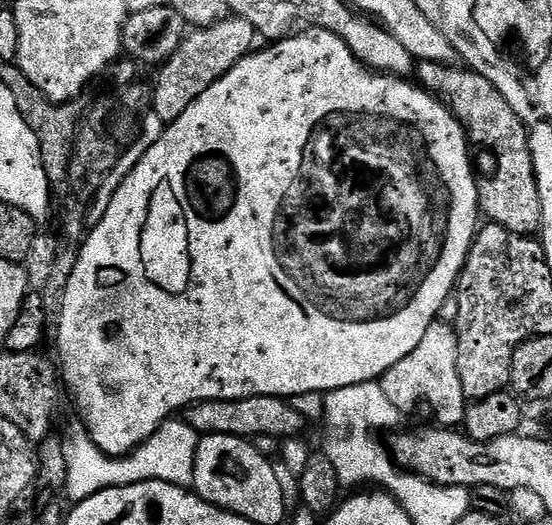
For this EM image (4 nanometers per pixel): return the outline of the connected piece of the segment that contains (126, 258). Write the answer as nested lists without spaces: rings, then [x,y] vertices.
[[[306,27],[306,28],[303,28],[303,29],[302,29],[302,30],[301,30],[301,31],[298,31],[298,32],[302,32],[302,33],[298,33],[298,34],[296,34],[296,33],[297,33],[297,32],[295,32],[295,33],[294,33],[294,34],[293,34],[293,35],[287,35],[287,36],[285,36],[285,37],[283,37],[283,38],[282,38],[282,40],[280,40],[280,41],[276,41],[276,42],[273,42],[273,43],[270,43],[270,44],[267,44],[267,45],[266,45],[266,46],[265,46],[265,47],[266,47],[266,48],[267,48],[267,49],[262,49],[262,50],[260,50],[260,49],[261,49],[261,48],[259,48],[259,49],[258,49],[258,50],[257,50],[257,51],[252,51],[252,52],[251,52],[251,53],[250,53],[250,54],[248,54],[248,56],[247,56],[247,57],[242,57],[242,58],[241,58],[241,59],[240,59],[240,63],[236,63],[236,67],[232,67],[232,71],[228,71],[228,75],[224,75],[224,76],[223,76],[223,77],[221,77],[221,79],[220,79],[220,80],[218,80],[218,81],[217,81],[217,82],[216,82],[216,83],[212,83],[212,87],[208,87],[208,91],[204,91],[204,95],[200,95],[200,99],[196,99],[196,100],[195,100],[195,101],[194,101],[194,102],[193,102],[193,103],[192,103],[192,107],[188,107],[188,111],[184,111],[184,115],[180,115],[180,119],[176,119],[176,120],[175,120],[175,121],[172,121],[172,122],[169,122],[169,124],[167,124],[167,125],[166,125],[166,126],[165,126],[165,128],[163,128],[163,129],[166,129],[166,130],[164,130],[164,131],[163,131],[163,133],[162,133],[162,134],[160,134],[160,135],[159,135],[159,137],[158,137],[158,138],[156,138],[156,139],[155,139],[155,141],[154,141],[154,142],[152,142],[152,143],[151,143],[151,145],[150,145],[150,146],[148,146],[148,147],[147,147],[147,149],[146,149],[146,154],[144,154],[144,155],[143,155],[143,157],[142,157],[142,158],[140,158],[140,159],[139,159],[139,161],[138,161],[138,162],[136,162],[136,163],[135,163],[135,165],[134,165],[134,170],[132,170],[132,171],[131,171],[131,173],[130,173],[130,174],[128,174],[128,175],[127,175],[127,177],[126,177],[126,178],[124,178],[124,179],[123,179],[123,181],[122,181],[122,182],[120,182],[120,183],[119,183],[119,185],[118,185],[118,190],[116,190],[116,191],[115,191],[115,193],[114,193],[114,194],[112,194],[112,195],[111,195],[111,197],[110,197],[110,202],[108,202],[108,203],[107,203],[107,205],[106,205],[106,214],[104,214],[104,215],[103,215],[103,217],[102,217],[102,218],[100,218],[100,219],[99,219],[99,221],[98,221],[98,226],[96,226],[96,227],[95,227],[95,229],[94,229],[94,226],[93,226],[93,228],[91,228],[91,229],[90,229],[90,230],[89,230],[89,232],[87,232],[87,234],[86,234],[86,239],[85,239],[85,241],[83,241],[83,242],[82,242],[82,244],[81,244],[81,246],[80,246],[80,248],[79,248],[79,250],[78,250],[78,257],[77,257],[77,259],[75,259],[75,260],[74,260],[74,262],[72,262],[72,268],[71,268],[71,269],[74,269],[74,270],[72,270],[72,271],[71,271],[71,273],[70,273],[70,278],[68,278],[68,279],[67,279],[67,281],[66,281],[66,290],[64,290],[64,291],[63,291],[63,293],[62,293],[62,314],[60,314],[60,315],[59,315],[59,317],[58,317],[58,357],[57,357],[57,356],[56,356],[56,361],[57,361],[57,364],[58,364],[58,365],[59,365],[59,366],[60,366],[60,377],[61,377],[61,380],[62,380],[62,381],[63,381],[63,382],[64,382],[64,385],[65,385],[65,388],[66,388],[66,389],[67,389],[67,390],[68,390],[68,393],[69,393],[69,389],[68,389],[68,388],[70,388],[70,393],[71,393],[71,395],[72,395],[72,396],[74,396],[74,401],[75,401],[75,403],[76,403],[76,404],[78,404],[78,409],[79,409],[79,411],[80,411],[80,412],[82,412],[82,417],[83,417],[83,419],[84,419],[84,420],[86,420],[86,422],[84,422],[84,428],[85,428],[85,430],[86,430],[86,432],[87,432],[87,433],[89,433],[89,435],[90,435],[90,438],[91,438],[91,439],[92,439],[92,443],[96,443],[96,447],[100,447],[100,451],[104,451],[104,452],[105,452],[105,453],[106,453],[106,454],[107,454],[107,455],[108,455],[108,456],[109,456],[109,457],[127,457],[127,456],[128,456],[128,455],[129,455],[129,453],[130,453],[130,452],[131,452],[131,451],[132,451],[132,450],[134,450],[134,449],[136,449],[136,448],[138,448],[138,446],[139,446],[139,445],[142,445],[142,444],[144,444],[144,442],[146,442],[146,441],[147,441],[147,439],[149,439],[149,438],[150,438],[150,437],[151,437],[151,436],[152,436],[152,434],[153,434],[153,433],[155,433],[155,431],[157,431],[157,429],[159,429],[159,427],[161,427],[161,426],[162,426],[162,424],[164,424],[164,423],[165,423],[165,422],[166,422],[166,421],[169,421],[169,420],[171,420],[171,418],[173,418],[173,417],[174,417],[174,416],[175,416],[175,415],[178,415],[178,414],[181,414],[181,413],[182,413],[182,412],[183,412],[183,411],[185,411],[185,410],[187,410],[187,409],[189,409],[189,408],[190,408],[190,406],[192,406],[192,405],[195,405],[195,404],[196,404],[196,403],[200,403],[200,402],[201,402],[201,401],[231,401],[231,400],[232,400],[232,399],[248,399],[248,398],[249,398],[249,397],[281,397],[281,398],[283,398],[283,399],[291,399],[291,398],[293,398],[293,397],[296,397],[296,396],[299,396],[299,395],[300,395],[300,394],[302,394],[302,393],[304,393],[304,392],[320,392],[320,393],[323,393],[323,394],[328,394],[328,393],[330,393],[330,392],[332,392],[332,391],[333,391],[333,389],[339,389],[339,388],[340,388],[340,387],[352,387],[352,386],[353,386],[353,385],[355,385],[355,384],[356,384],[356,383],[364,383],[364,382],[365,382],[365,381],[378,381],[378,380],[379,380],[379,379],[380,379],[380,378],[382,378],[382,376],[384,376],[384,375],[385,375],[385,374],[386,374],[386,372],[388,372],[388,371],[389,371],[389,370],[390,370],[390,369],[391,369],[391,368],[392,368],[392,367],[393,367],[393,366],[394,366],[394,365],[395,365],[395,364],[396,364],[396,363],[400,363],[400,359],[404,359],[404,358],[405,358],[405,357],[407,357],[407,356],[408,356],[408,355],[409,355],[409,354],[410,354],[410,353],[411,353],[411,352],[412,352],[412,351],[416,351],[416,347],[417,347],[417,346],[418,346],[418,344],[419,344],[419,343],[420,343],[420,339],[424,339],[424,335],[425,335],[425,334],[426,334],[426,332],[427,332],[427,331],[428,331],[428,327],[429,327],[429,326],[430,326],[430,325],[431,325],[431,324],[432,324],[432,323],[433,323],[433,322],[434,322],[434,321],[436,321],[436,320],[439,320],[439,317],[440,317],[440,314],[441,314],[441,313],[438,313],[438,312],[440,312],[440,311],[441,311],[441,309],[442,309],[442,308],[444,308],[444,307],[445,307],[445,305],[446,305],[446,300],[448,300],[448,299],[449,299],[449,297],[450,297],[450,300],[451,300],[451,297],[452,297],[452,294],[453,294],[453,293],[454,293],[454,292],[455,292],[455,289],[456,289],[456,286],[457,286],[457,283],[458,283],[458,276],[459,276],[459,275],[460,275],[460,274],[462,274],[462,269],[463,269],[463,268],[464,268],[464,267],[465,267],[465,266],[466,266],[466,256],[467,256],[467,255],[468,255],[468,254],[469,254],[469,253],[470,253],[470,245],[471,245],[471,244],[472,244],[472,243],[473,243],[473,242],[474,242],[474,234],[475,234],[475,233],[477,233],[477,232],[478,232],[478,230],[479,230],[479,228],[480,228],[480,220],[479,220],[479,221],[478,221],[478,217],[479,217],[479,218],[480,218],[480,206],[479,206],[479,203],[478,203],[478,183],[477,183],[477,180],[476,180],[476,172],[475,172],[475,173],[474,173],[474,169],[473,169],[473,167],[472,167],[472,166],[470,166],[470,153],[471,153],[471,154],[472,154],[472,146],[471,146],[471,144],[470,144],[470,142],[469,142],[469,141],[467,141],[467,140],[466,140],[466,128],[464,128],[464,127],[463,127],[463,125],[462,125],[462,124],[461,124],[461,123],[459,123],[459,121],[458,121],[458,120],[457,120],[457,119],[455,119],[455,118],[454,118],[454,116],[453,116],[453,115],[452,115],[452,111],[451,111],[451,110],[450,110],[450,109],[449,109],[449,108],[448,108],[448,106],[446,106],[446,105],[443,105],[443,104],[442,104],[442,102],[441,102],[441,101],[439,101],[439,100],[438,100],[438,98],[437,98],[437,97],[435,97],[435,96],[434,96],[434,94],[433,94],[433,93],[431,93],[431,92],[429,92],[429,91],[427,91],[427,90],[426,90],[426,89],[425,89],[425,88],[423,88],[423,86],[422,86],[422,85],[421,85],[421,84],[418,84],[418,83],[415,83],[415,82],[414,82],[414,81],[413,81],[413,80],[410,80],[410,79],[403,79],[403,78],[400,78],[400,77],[396,77],[396,76],[393,76],[393,75],[391,75],[391,74],[388,74],[388,73],[376,73],[376,72],[371,72],[371,70],[369,70],[369,69],[367,69],[367,68],[366,68],[366,66],[365,66],[365,65],[363,65],[363,64],[362,64],[362,62],[360,62],[360,61],[358,61],[358,60],[357,60],[357,59],[356,59],[356,55],[355,55],[355,54],[354,54],[354,52],[353,52],[353,51],[352,51],[352,50],[351,50],[351,49],[350,49],[350,48],[349,48],[349,47],[348,47],[348,43],[344,43],[344,39],[340,39],[340,35],[336,35],[336,34],[335,34],[335,33],[333,33],[333,32],[332,32],[332,31],[328,31],[328,30],[327,30],[327,29],[315,29],[315,28],[313,28],[313,27]]]

